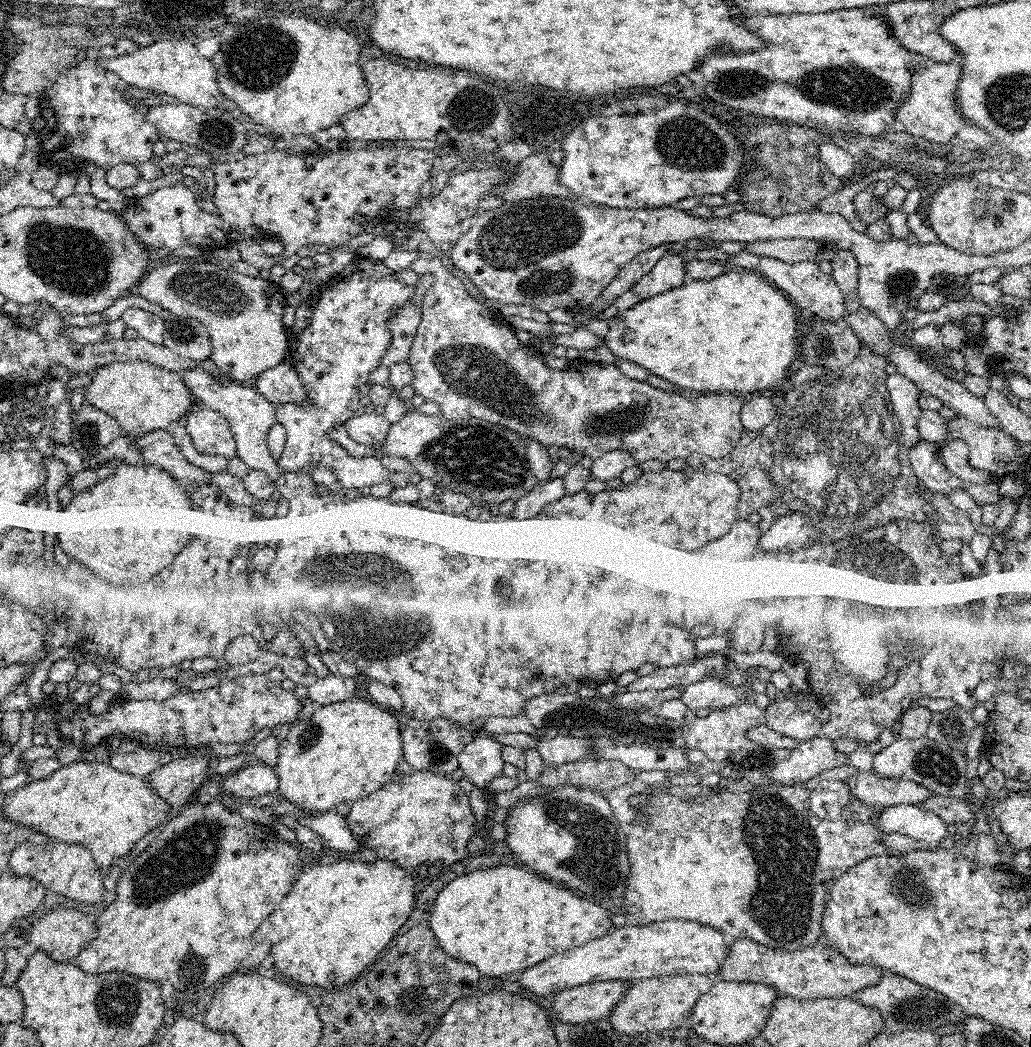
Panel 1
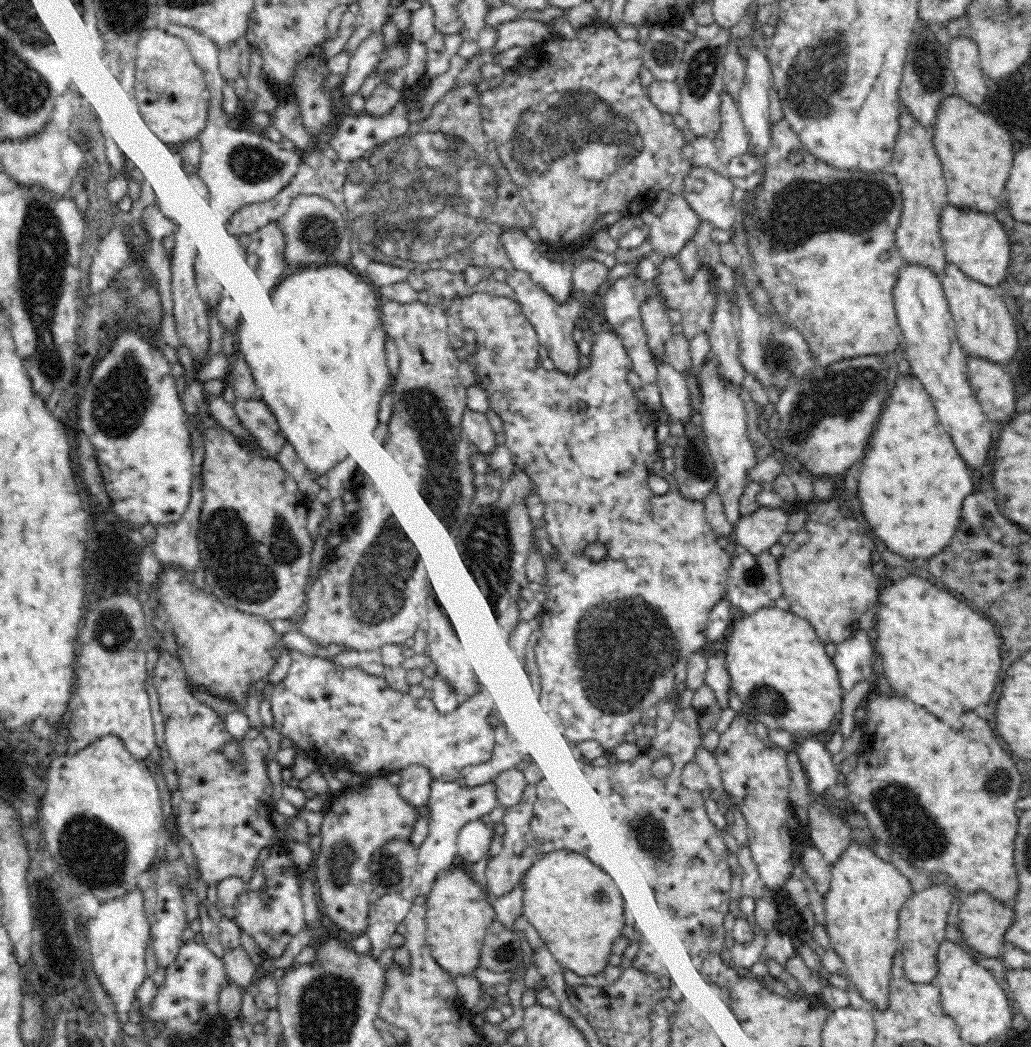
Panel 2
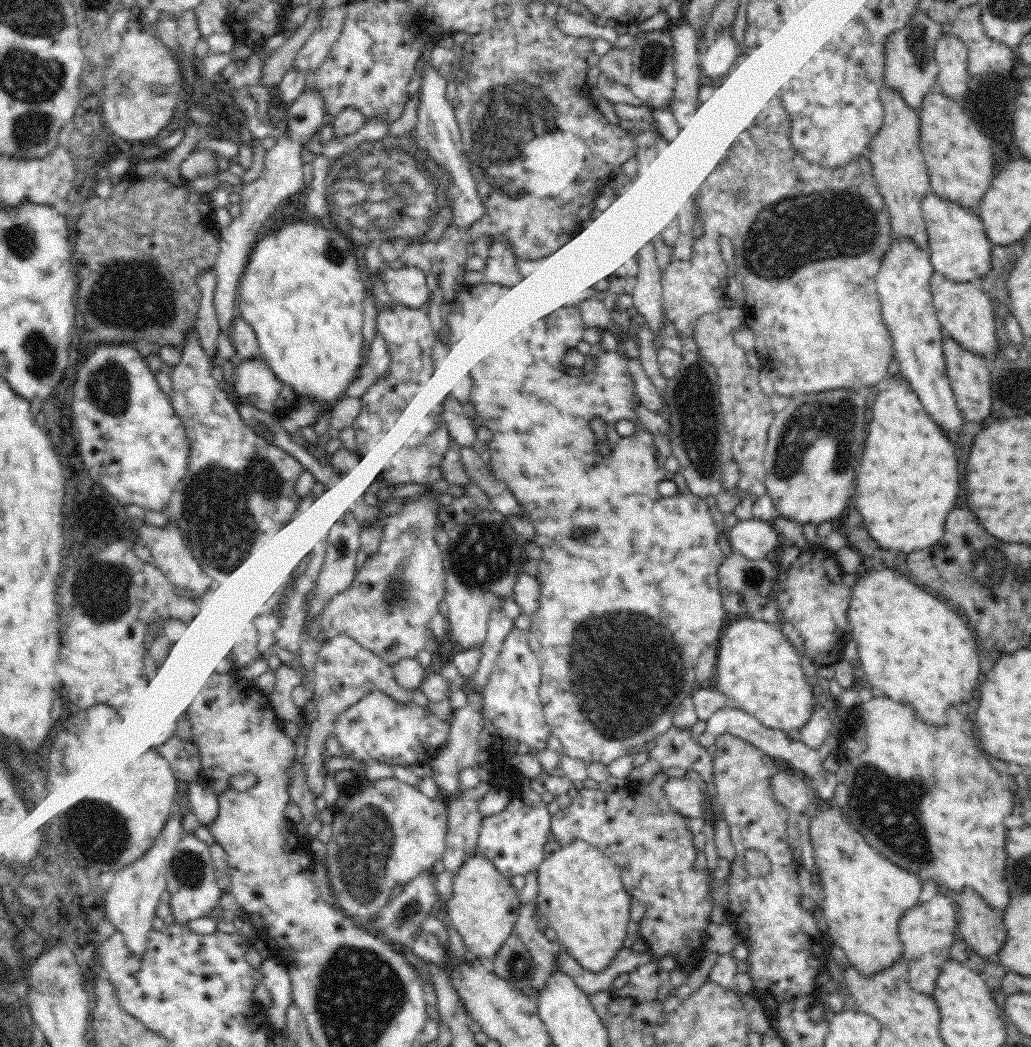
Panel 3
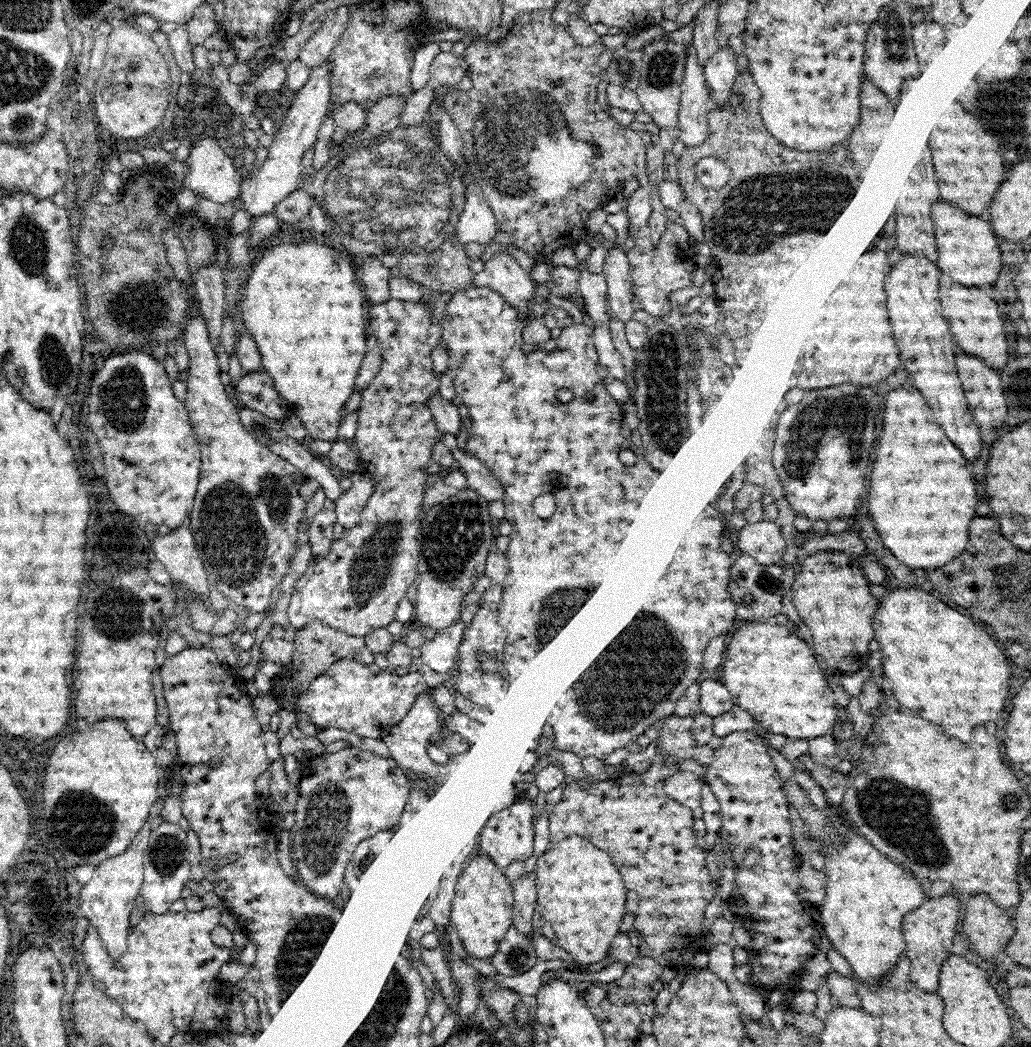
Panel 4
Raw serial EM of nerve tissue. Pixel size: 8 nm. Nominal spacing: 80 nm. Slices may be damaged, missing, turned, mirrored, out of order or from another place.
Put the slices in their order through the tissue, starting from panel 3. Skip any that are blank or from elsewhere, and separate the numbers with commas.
3, 4, 1, 2

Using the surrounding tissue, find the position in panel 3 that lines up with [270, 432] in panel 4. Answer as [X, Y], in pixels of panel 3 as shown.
[266, 426]

